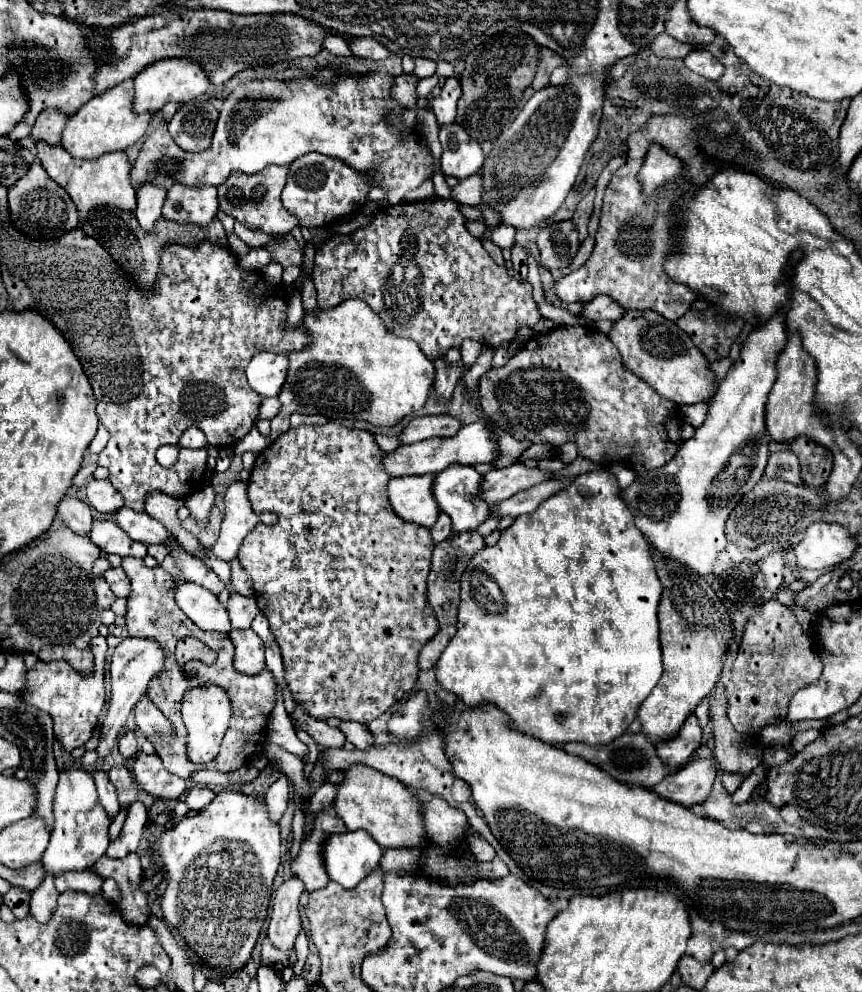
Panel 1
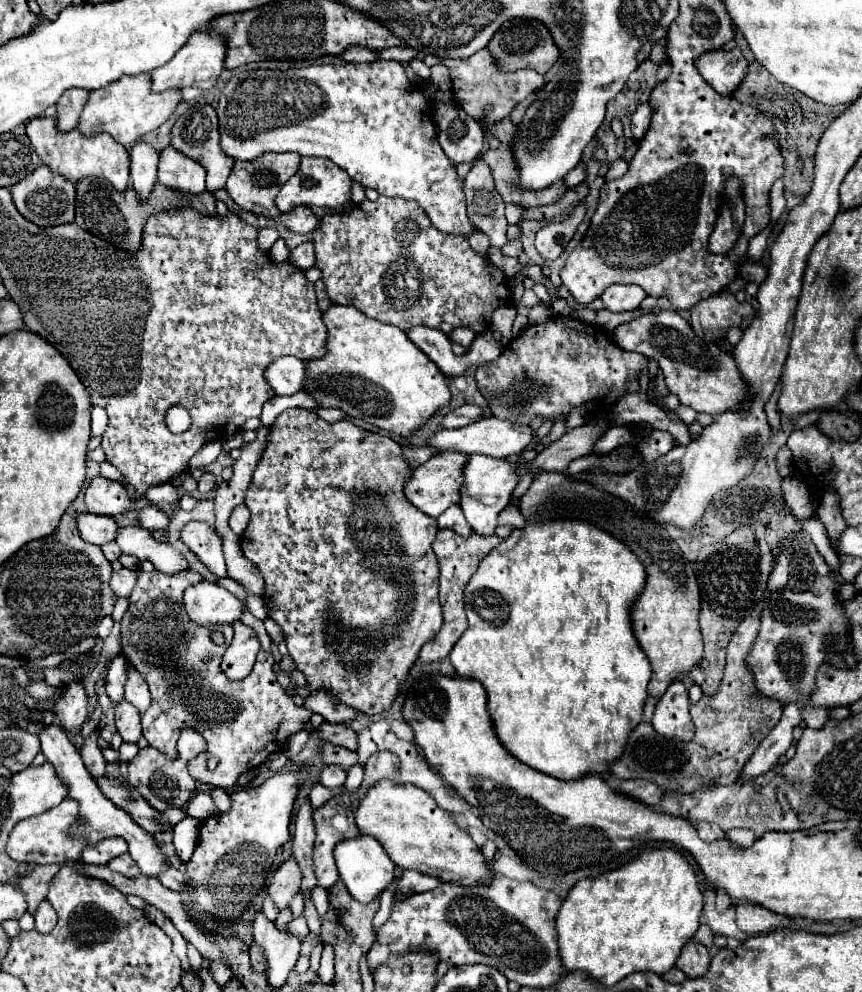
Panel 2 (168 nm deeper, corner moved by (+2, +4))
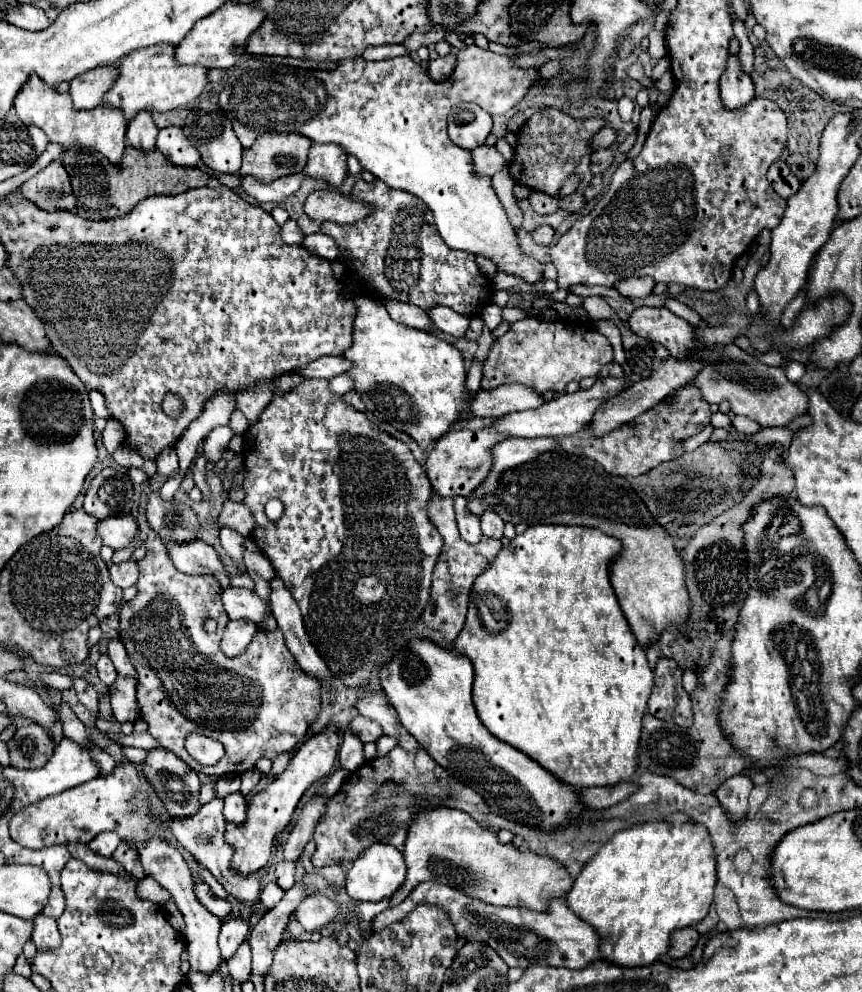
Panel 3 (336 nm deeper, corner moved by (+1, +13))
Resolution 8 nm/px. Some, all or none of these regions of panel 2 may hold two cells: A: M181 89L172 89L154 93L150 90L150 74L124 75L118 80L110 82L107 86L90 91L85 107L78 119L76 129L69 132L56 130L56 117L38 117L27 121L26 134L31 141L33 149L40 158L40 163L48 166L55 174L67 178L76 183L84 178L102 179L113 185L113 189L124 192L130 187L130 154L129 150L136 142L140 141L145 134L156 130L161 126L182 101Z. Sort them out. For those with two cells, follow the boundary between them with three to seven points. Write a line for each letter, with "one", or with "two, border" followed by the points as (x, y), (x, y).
A: two, border (75, 129), (83, 136), (91, 136), (99, 132), (108, 133), (116, 141), (129, 149)

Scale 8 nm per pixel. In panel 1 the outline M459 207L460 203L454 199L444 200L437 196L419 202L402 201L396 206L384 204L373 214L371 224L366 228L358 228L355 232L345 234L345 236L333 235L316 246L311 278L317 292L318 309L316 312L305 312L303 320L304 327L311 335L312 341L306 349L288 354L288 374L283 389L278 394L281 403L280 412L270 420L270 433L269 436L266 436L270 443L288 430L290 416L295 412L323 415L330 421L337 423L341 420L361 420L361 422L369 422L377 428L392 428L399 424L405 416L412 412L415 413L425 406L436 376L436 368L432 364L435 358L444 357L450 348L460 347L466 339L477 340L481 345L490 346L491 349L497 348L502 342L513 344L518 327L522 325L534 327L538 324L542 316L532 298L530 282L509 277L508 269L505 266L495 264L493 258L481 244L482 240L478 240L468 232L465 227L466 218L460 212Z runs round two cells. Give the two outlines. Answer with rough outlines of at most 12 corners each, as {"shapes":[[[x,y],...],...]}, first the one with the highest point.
{"shapes":[[[437,196],[316,246],[318,309],[363,300],[431,361],[542,319]],[[363,300],[305,312],[270,443],[295,412],[392,428],[435,366]]]}

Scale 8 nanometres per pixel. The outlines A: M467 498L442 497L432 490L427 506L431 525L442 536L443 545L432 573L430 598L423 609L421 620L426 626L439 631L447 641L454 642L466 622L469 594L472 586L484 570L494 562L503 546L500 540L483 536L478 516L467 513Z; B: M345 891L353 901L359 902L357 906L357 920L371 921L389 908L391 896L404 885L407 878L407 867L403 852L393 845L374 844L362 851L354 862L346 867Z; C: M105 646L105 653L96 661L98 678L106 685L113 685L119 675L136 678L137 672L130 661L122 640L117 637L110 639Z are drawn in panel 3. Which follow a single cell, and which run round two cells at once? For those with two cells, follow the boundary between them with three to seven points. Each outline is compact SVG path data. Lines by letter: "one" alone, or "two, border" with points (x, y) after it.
A: two, border (454, 498), (453, 508), (459, 536), (470, 543), (477, 542), (483, 536)
B: two, border (390, 898), (375, 902), (360, 903)
C: two, border (105, 651), (113, 667), (119, 673)

